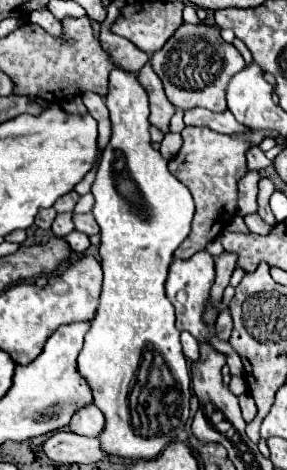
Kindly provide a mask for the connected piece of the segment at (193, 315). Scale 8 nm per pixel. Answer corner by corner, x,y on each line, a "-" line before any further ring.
199,251
195,253
191,259
175,259
171,263
171,269
169,269
169,277
165,281
165,293
169,297
169,301
173,303
175,307
175,313
177,313
177,329
179,331
189,331
199,343
209,343
215,351
223,353
227,357
227,365
231,367
233,375
243,375
243,365
241,365
241,357
239,353
231,347
229,341
223,341
215,335
215,329
209,327
203,319
205,315
205,309
209,305
209,293
211,293
211,285
215,281
215,265
213,265
213,257
207,253
207,251

